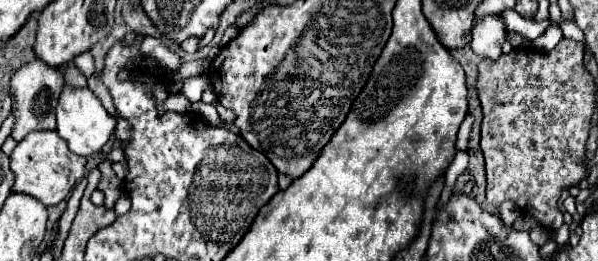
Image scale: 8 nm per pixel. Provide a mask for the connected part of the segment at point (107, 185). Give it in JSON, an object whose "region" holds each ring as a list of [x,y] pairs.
{"region":[[[103,161],[99,167],[101,167],[101,183],[99,183],[99,189],[104,193],[104,206],[113,209],[115,201],[123,195],[121,191],[121,179],[117,179],[117,175],[113,173],[111,169],[111,161]]]}

